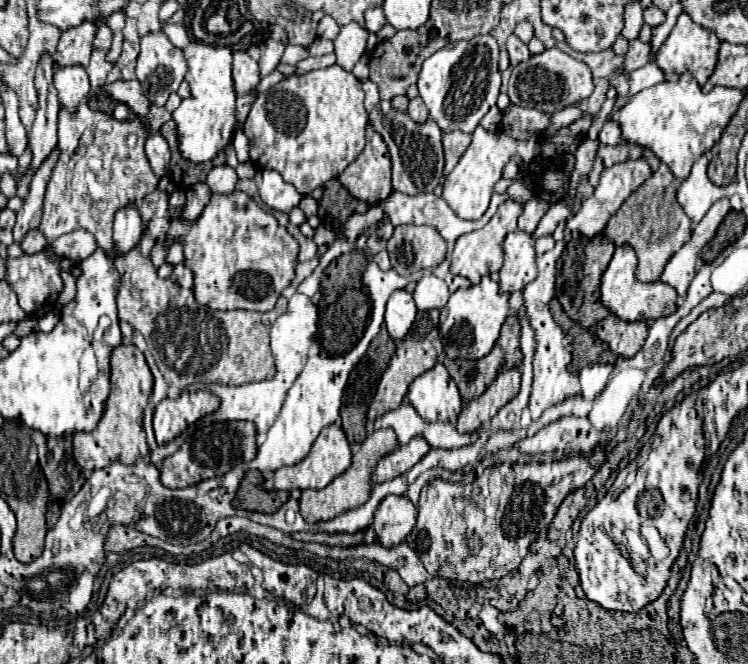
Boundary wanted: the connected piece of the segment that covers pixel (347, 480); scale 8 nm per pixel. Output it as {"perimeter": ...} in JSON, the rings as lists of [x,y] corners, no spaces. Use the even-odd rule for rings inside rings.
{"perimeter":[[[385,428],[385,430],[375,430],[373,434],[369,434],[363,444],[359,446],[359,450],[353,454],[353,462],[349,466],[349,470],[345,470],[341,476],[337,476],[329,486],[325,486],[323,490],[303,490],[303,496],[299,500],[301,506],[301,516],[307,522],[321,522],[321,520],[333,520],[339,514],[353,510],[361,504],[365,504],[371,496],[371,474],[377,466],[377,462],[393,452],[397,448],[397,436],[393,432],[393,428]]]}

